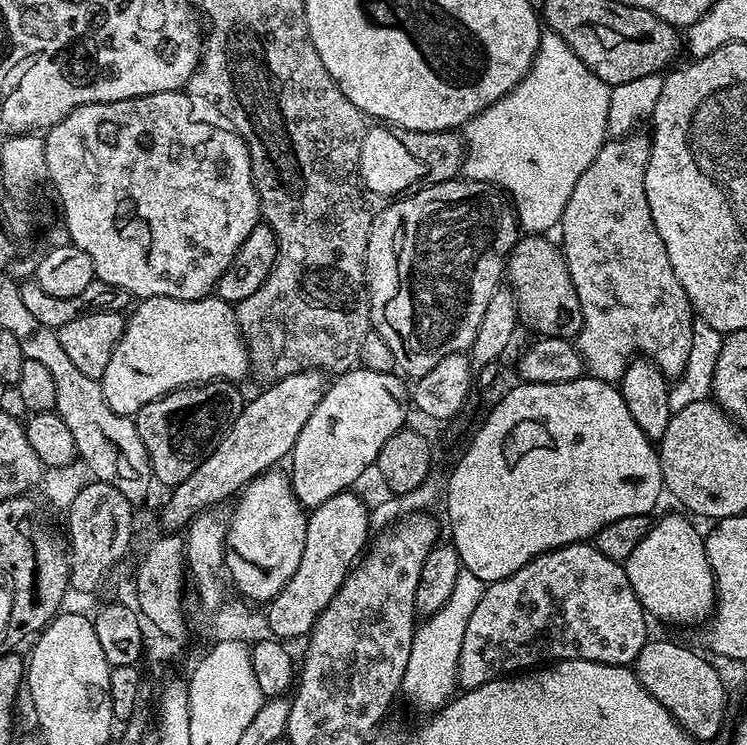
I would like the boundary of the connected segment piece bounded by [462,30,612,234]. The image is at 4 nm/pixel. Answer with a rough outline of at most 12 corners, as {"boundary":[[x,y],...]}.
{"boundary":[[555,32],[464,125],[463,175],[551,233],[612,88]]}

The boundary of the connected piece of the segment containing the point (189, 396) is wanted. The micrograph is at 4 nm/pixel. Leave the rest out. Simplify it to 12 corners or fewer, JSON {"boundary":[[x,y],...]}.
{"boundary":[[231,380],[136,412],[157,485],[186,482],[238,422]]}

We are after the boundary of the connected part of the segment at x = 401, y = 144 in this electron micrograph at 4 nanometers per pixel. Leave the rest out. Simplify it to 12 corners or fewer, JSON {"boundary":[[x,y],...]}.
{"boundary":[[365,127],[366,188],[387,205],[423,189],[422,132]]}

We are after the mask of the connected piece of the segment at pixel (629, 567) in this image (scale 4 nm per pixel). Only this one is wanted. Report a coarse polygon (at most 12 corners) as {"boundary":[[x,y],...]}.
{"boundary":[[687,515],[655,521],[624,573],[649,617],[703,625],[716,577]]}

